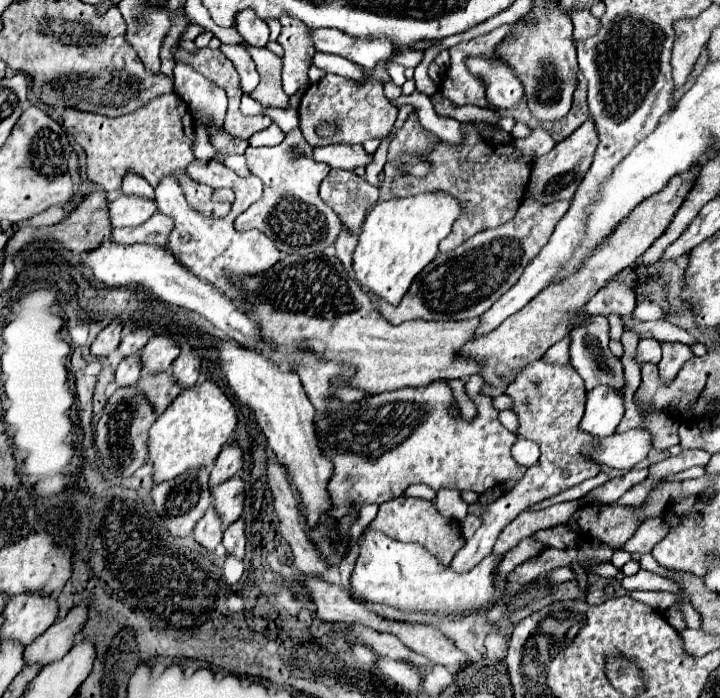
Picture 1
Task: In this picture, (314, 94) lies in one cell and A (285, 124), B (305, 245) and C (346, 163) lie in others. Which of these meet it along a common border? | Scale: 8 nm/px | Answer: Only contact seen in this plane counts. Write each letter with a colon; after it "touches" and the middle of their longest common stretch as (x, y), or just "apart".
A: touches (299, 117)
B: touches (304, 137)
C: touches (338, 142)

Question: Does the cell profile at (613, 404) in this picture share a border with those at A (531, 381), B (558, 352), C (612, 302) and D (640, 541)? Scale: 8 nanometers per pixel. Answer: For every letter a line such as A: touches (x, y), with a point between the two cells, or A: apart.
A: touches (580, 419)
B: apart
C: apart
D: apart

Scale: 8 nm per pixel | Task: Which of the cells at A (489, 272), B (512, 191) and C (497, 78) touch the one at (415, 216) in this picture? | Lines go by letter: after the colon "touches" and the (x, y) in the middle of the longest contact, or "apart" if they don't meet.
A: touches (410, 285)
B: touches (450, 196)
C: apart

